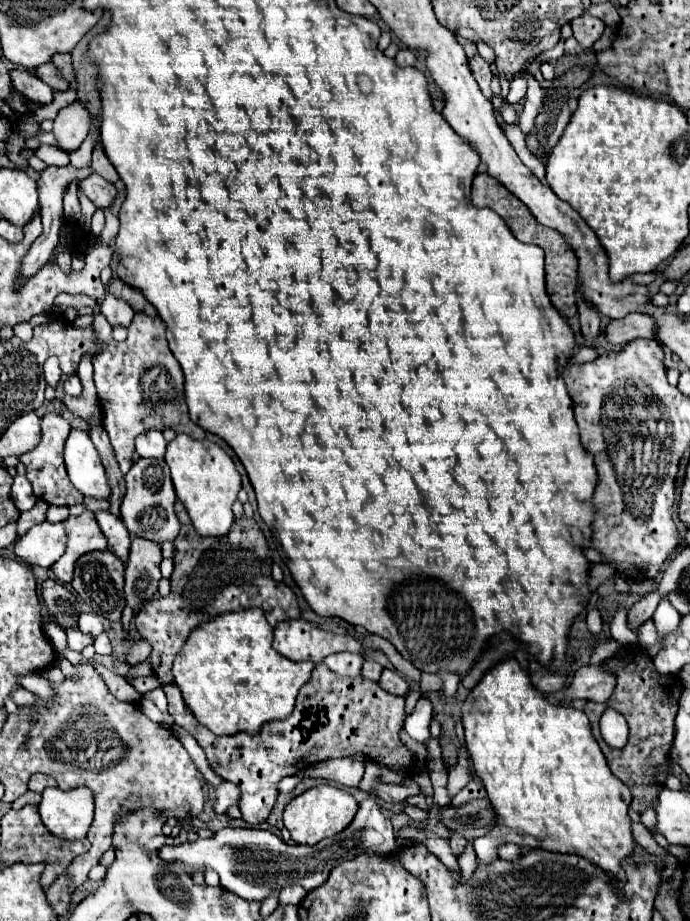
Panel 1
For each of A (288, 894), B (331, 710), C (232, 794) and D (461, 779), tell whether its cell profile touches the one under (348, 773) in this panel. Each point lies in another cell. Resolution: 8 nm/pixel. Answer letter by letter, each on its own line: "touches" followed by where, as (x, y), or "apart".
A: apart
B: touches (326, 759)
C: apart
D: apart

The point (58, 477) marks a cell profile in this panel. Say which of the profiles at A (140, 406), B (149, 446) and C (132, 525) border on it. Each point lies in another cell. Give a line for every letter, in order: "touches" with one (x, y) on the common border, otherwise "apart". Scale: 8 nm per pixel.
A: apart
B: apart
C: apart

